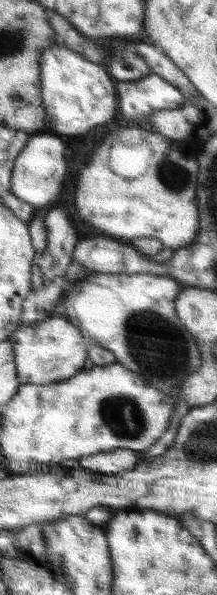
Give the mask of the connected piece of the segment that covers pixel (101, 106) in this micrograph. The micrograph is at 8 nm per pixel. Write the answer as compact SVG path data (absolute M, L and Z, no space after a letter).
M61 43L42 49L39 63L41 97L49 131L74 136L115 122L118 116L116 81L104 65L84 58Z

